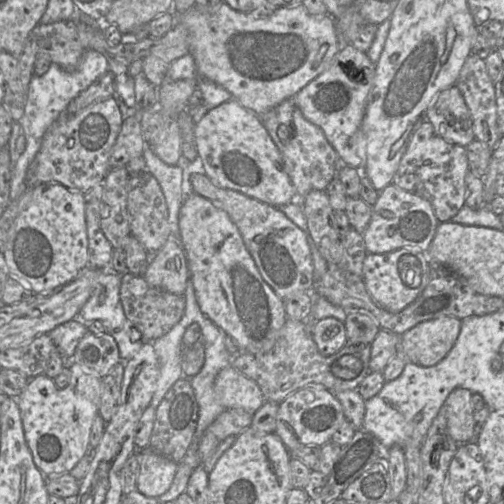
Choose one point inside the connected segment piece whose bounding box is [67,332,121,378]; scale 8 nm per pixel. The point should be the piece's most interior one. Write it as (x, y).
(99, 353)

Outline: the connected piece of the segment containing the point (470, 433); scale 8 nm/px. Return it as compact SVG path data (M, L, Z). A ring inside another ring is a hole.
M455 388L444 403L448 433L457 444L475 441L471 397L470 390Z

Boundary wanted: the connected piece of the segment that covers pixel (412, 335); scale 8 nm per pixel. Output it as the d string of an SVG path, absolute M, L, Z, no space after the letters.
M440 317L421 322L400 336L400 353L407 362L434 366L451 350L460 333L461 320Z

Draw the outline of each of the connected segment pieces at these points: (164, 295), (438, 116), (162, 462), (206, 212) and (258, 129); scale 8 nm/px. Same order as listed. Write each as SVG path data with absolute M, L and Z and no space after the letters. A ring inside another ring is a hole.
M126 273L121 277L120 300L126 318L140 332L144 342L153 342L168 333L182 318L186 300L182 294L172 294L150 286L143 276Z
M455 85L439 92L425 112L435 132L449 142L466 147L475 140L473 120L464 97Z
M150 447L138 450L137 458L140 464L137 490L154 498L166 493L174 480L178 463L158 454Z
M189 192L179 211L179 244L184 249L195 297L202 311L237 345L239 352L267 352L277 340L277 333L288 319L284 303L262 278L247 250L237 226L229 215L215 207L210 200Z
M230 99L217 107L207 110L195 124L195 141L204 173L221 188L239 191L251 198L279 207L297 201L302 205L304 197L297 197L296 190L283 169L281 153L264 127L261 119L253 111L247 110L236 99Z

